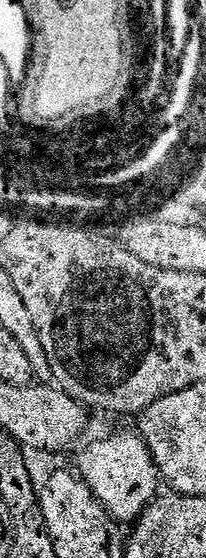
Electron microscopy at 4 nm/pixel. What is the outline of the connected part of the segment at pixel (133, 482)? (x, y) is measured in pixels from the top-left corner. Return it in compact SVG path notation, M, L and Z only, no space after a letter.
M122 432L119 436L110 436L107 440L98 440L95 444L88 445L78 460L78 468L77 471L87 486L94 491L98 501L118 522L137 521L142 511L160 492L158 467L154 465L152 454L138 434L129 436L128 433Z

